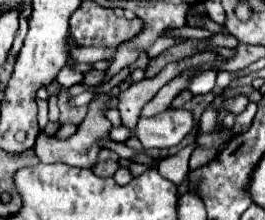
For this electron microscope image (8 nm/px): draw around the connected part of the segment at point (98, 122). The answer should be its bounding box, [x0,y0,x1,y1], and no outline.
[33,92,111,168]

